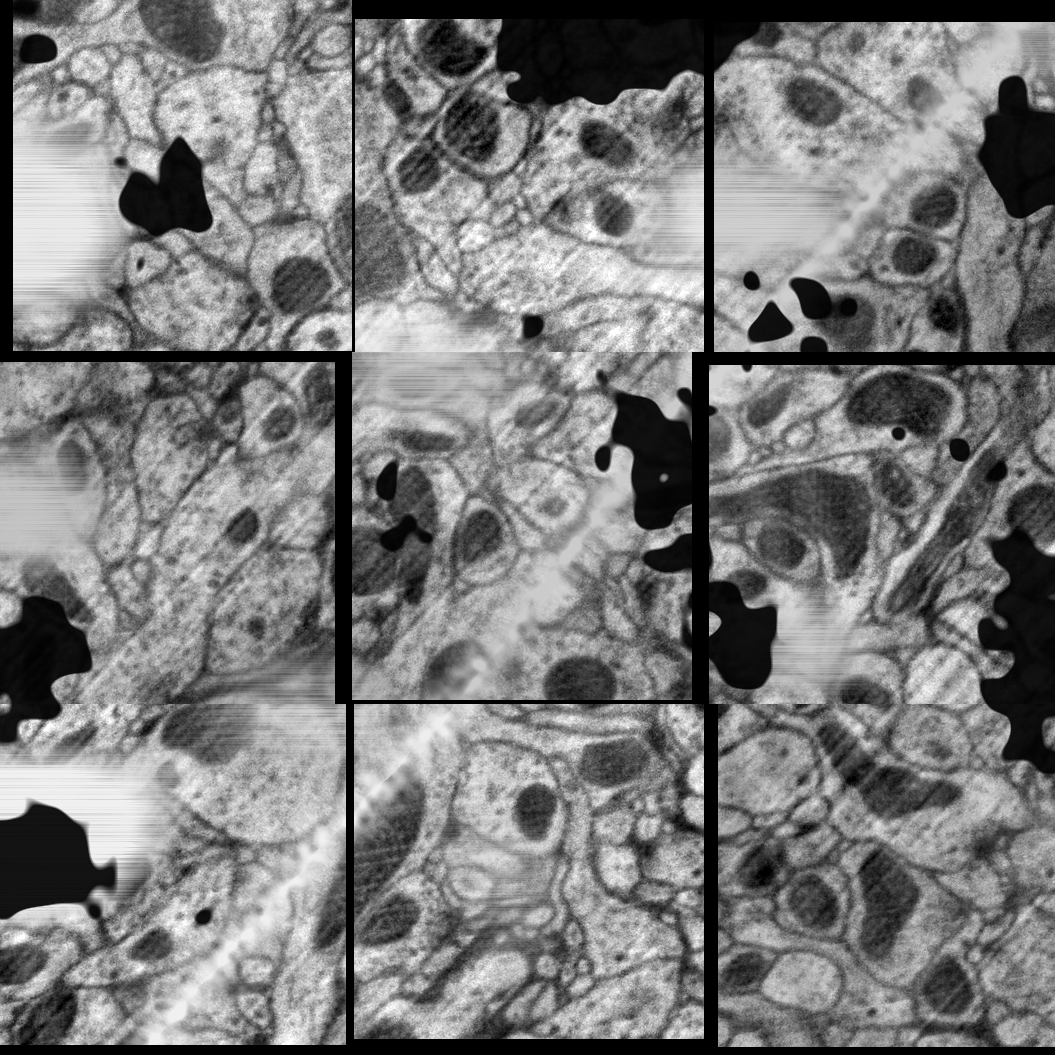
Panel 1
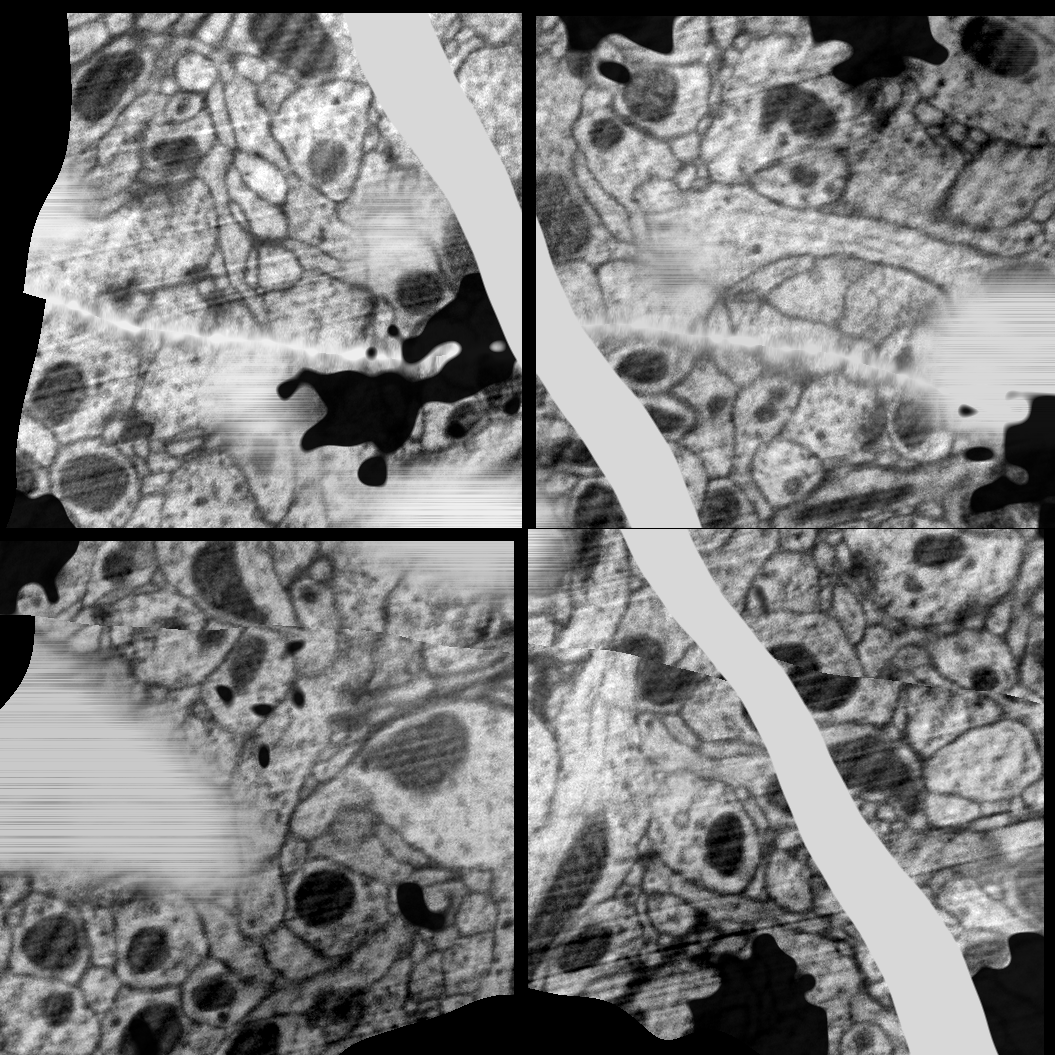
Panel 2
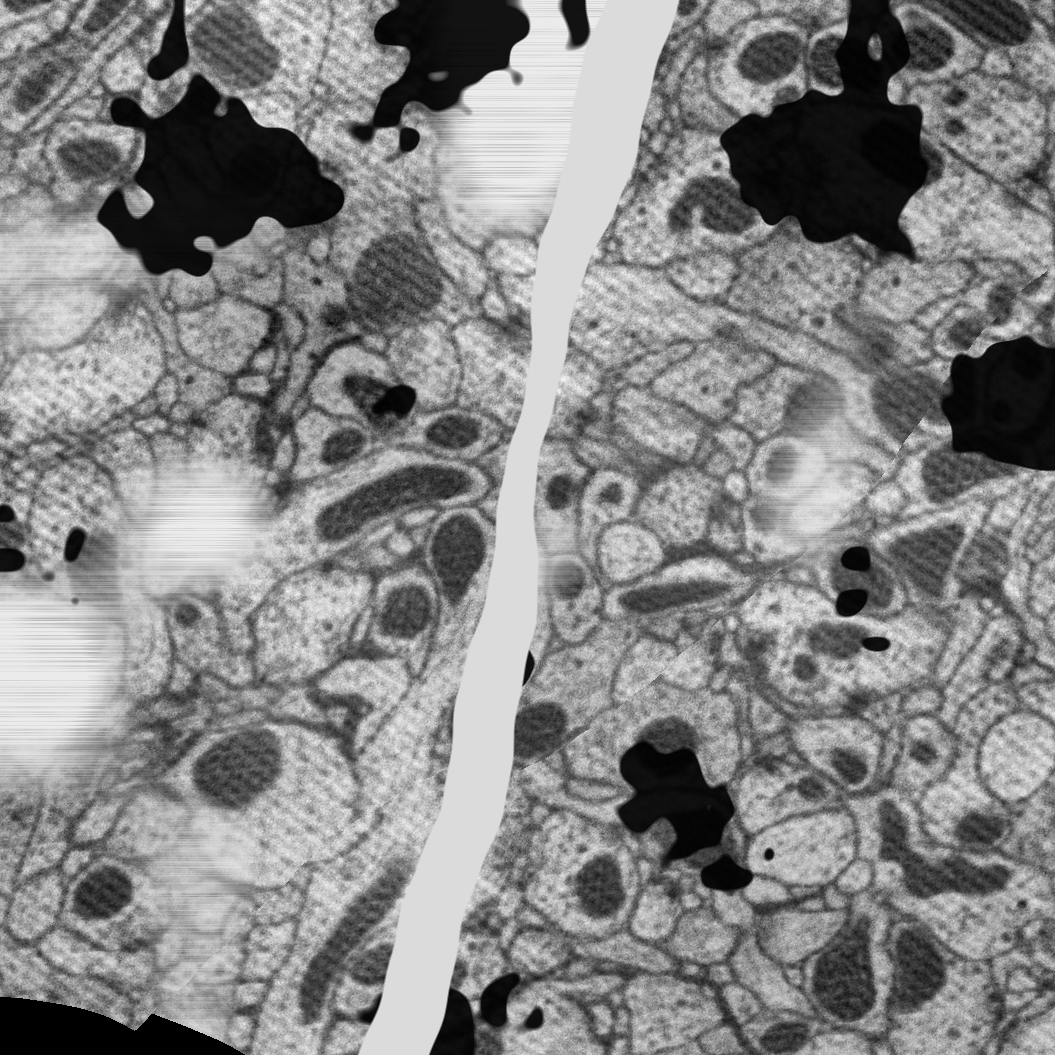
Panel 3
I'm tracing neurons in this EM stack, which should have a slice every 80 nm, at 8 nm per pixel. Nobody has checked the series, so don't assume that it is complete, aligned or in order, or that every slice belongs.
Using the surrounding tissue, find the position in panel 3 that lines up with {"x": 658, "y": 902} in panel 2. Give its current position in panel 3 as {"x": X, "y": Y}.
{"x": 524, "y": 935}

